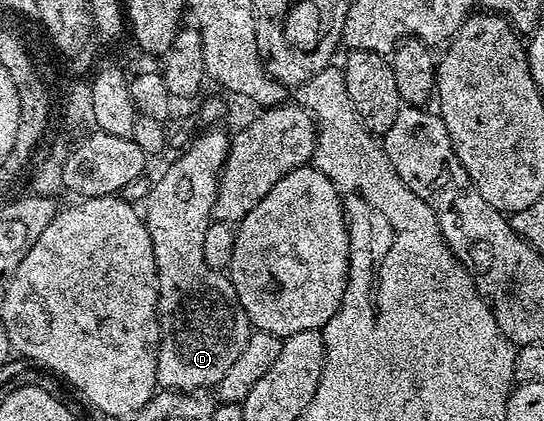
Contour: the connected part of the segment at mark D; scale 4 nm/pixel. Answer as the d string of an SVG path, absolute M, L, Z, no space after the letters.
M209 126L202 136L194 135L191 143L157 181L149 184L143 207L145 229L151 240L153 261L157 271L157 383L171 392L199 392L212 389L239 358L247 342L251 325L237 306L228 279L218 269L205 264L203 234L209 228L213 202L217 197L217 181L229 153L230 133Z

